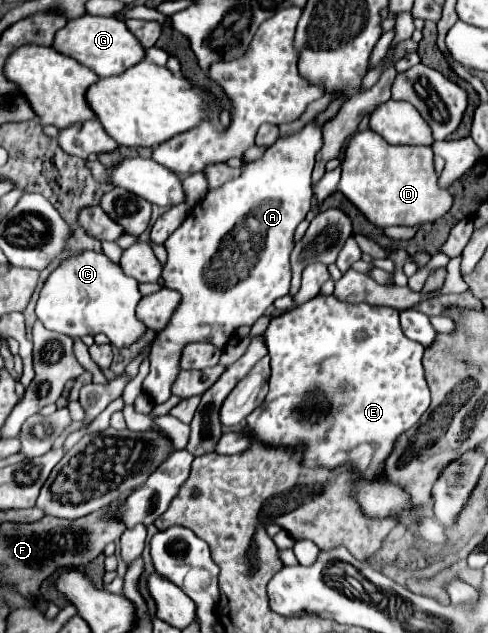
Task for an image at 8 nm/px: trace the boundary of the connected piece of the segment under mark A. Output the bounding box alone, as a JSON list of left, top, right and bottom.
[143,122,321,404]

